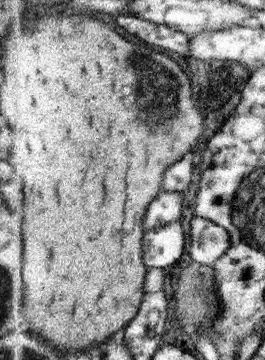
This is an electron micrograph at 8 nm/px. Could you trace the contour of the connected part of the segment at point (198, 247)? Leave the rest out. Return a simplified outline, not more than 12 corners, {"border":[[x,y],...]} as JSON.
{"border":[[204,217],[191,222],[189,254],[213,266],[232,234]]}

